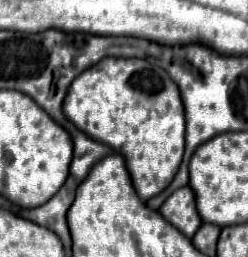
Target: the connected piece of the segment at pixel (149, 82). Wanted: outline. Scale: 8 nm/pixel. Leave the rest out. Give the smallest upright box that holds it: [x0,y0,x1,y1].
[63,58,185,200]

